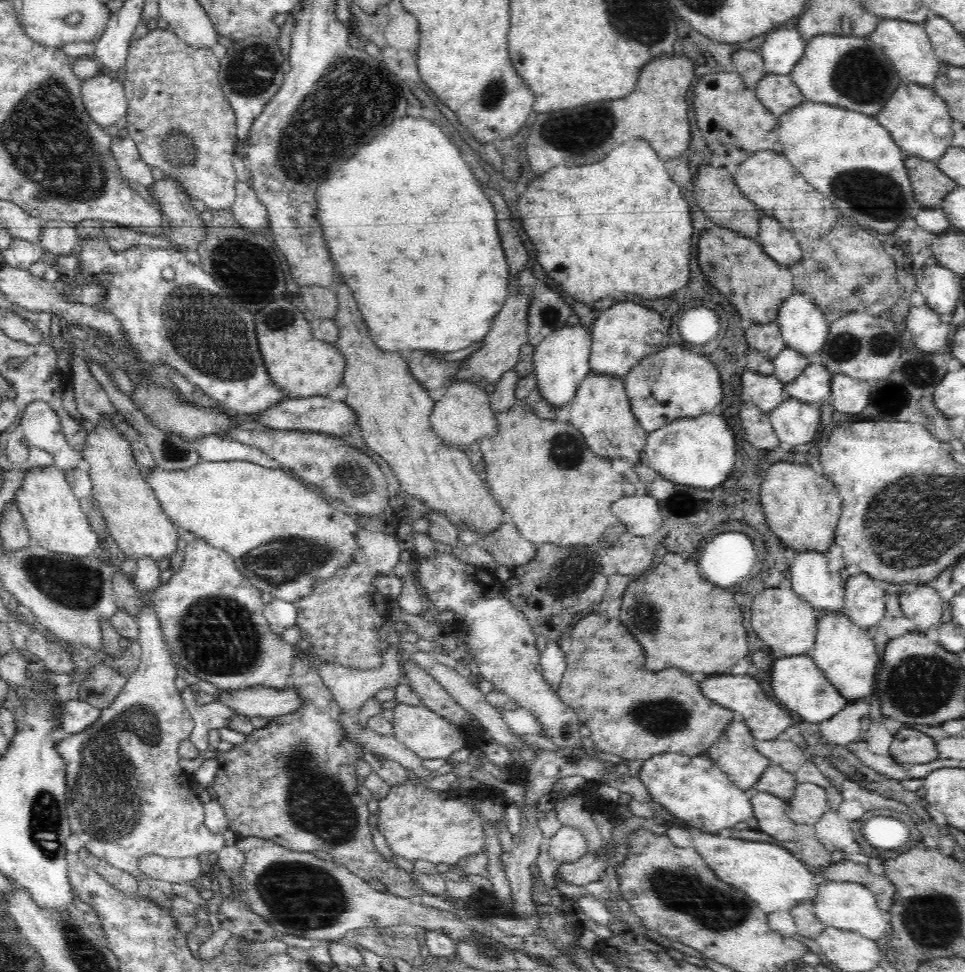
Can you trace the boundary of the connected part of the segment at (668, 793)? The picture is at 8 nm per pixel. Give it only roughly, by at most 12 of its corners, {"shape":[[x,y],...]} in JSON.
{"shape":[[664,752],[638,777],[700,832],[754,817],[752,794],[706,754]]}

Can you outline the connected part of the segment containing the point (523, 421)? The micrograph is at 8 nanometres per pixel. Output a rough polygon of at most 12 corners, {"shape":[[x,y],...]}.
{"shape":[[526,401],[479,440],[528,542],[598,545],[623,474]]}

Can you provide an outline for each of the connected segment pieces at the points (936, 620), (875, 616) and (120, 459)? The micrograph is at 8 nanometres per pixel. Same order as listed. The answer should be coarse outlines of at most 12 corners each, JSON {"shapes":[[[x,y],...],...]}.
{"shapes":[[[918,586],[898,597],[903,615],[926,632],[943,623],[944,601]],[[868,573],[845,581],[842,612],[868,630],[888,595]],[[119,427],[80,454],[126,558],[171,558],[178,533]]]}

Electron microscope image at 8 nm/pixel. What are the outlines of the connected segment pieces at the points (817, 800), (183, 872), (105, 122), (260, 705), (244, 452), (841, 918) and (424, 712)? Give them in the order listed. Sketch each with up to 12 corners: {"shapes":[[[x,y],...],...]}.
{"shapes":[[[798,783],[786,815],[816,826],[828,810],[827,787]],[[144,856],[149,879],[191,884],[206,874],[198,857]],[[98,74],[84,80],[81,99],[104,129],[127,113],[124,83]],[[291,685],[220,691],[215,701],[249,718],[282,716],[303,703]],[[220,435],[195,443],[201,460],[244,460],[281,469],[259,448]],[[820,881],[812,899],[828,927],[870,940],[890,932],[874,891]],[[423,705],[388,716],[395,739],[426,760],[448,758],[468,736]]]}

